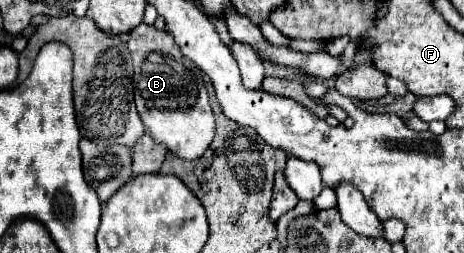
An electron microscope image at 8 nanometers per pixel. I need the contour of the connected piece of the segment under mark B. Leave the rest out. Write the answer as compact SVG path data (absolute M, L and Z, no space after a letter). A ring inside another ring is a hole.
M140 23L136 29L128 33L128 49L130 59L134 63L134 103L138 109L138 115L144 123L144 129L152 139L158 143L166 143L166 149L176 153L180 159L194 161L202 157L202 153L208 149L214 137L214 115L208 103L208 93L204 85L202 71L182 55L178 43L168 35L168 31L158 31L154 25Z

